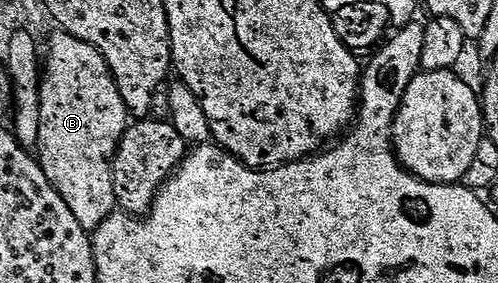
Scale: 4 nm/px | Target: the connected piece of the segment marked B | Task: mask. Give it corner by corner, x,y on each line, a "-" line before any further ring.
56,30
47,48
39,94
36,157
83,229
93,232
117,207
112,159
130,122
108,63
96,47

